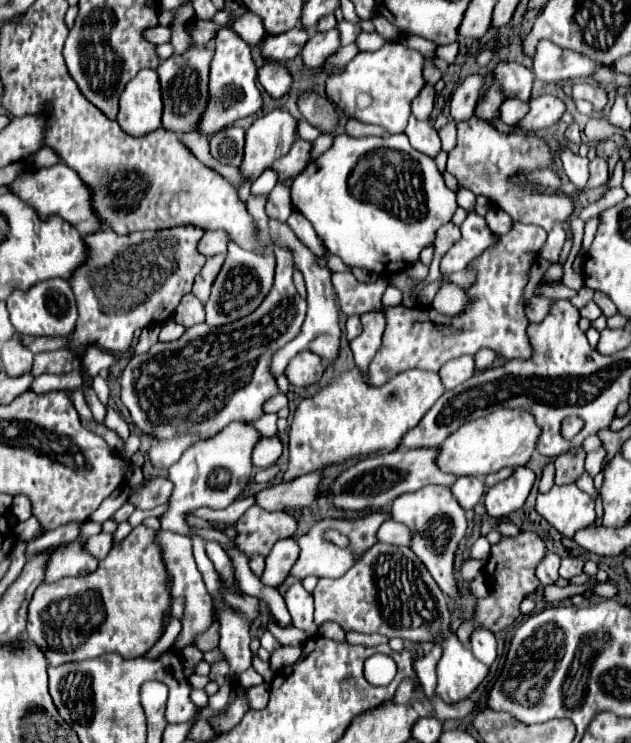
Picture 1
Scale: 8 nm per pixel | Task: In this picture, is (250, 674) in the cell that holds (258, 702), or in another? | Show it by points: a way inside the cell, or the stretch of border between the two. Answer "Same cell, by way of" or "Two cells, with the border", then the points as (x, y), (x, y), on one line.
Two cells, with the border (245, 689), (264, 684)

